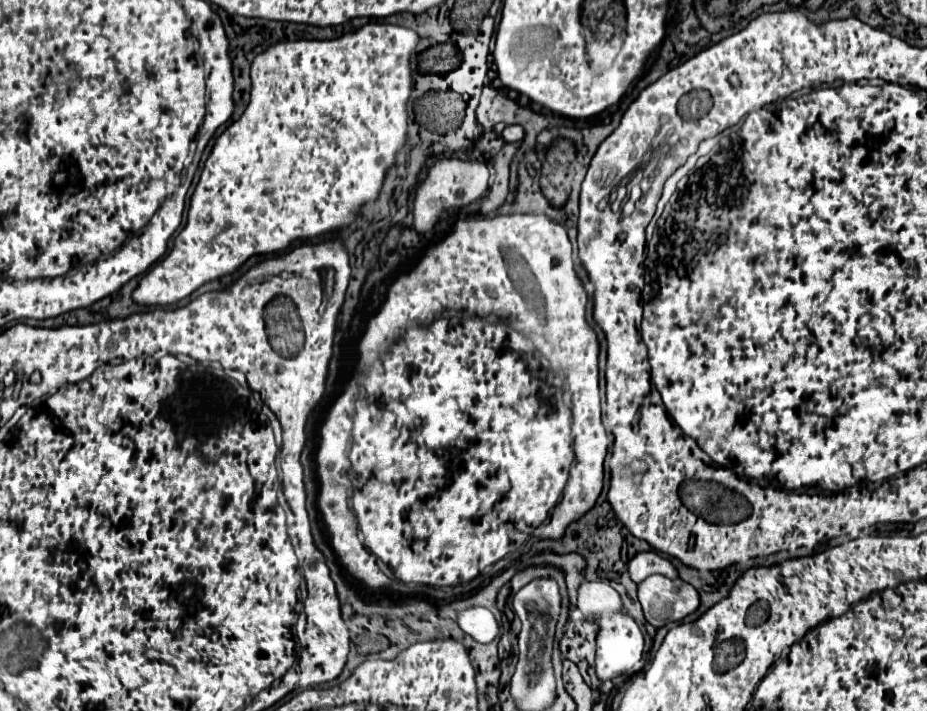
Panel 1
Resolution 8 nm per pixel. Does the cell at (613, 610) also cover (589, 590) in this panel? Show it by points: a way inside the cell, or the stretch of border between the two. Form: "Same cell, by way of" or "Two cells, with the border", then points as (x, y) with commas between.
Same cell, by way of (602, 598)

